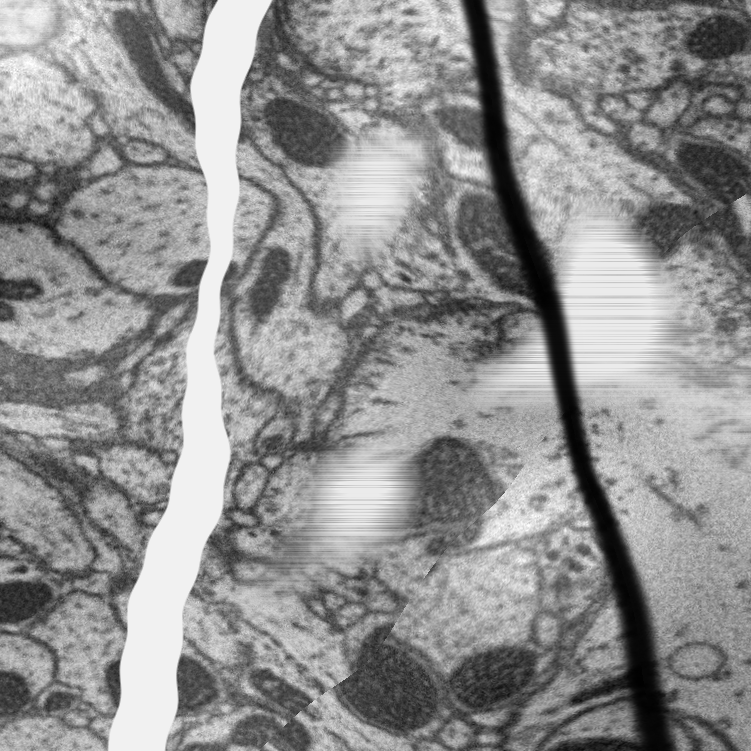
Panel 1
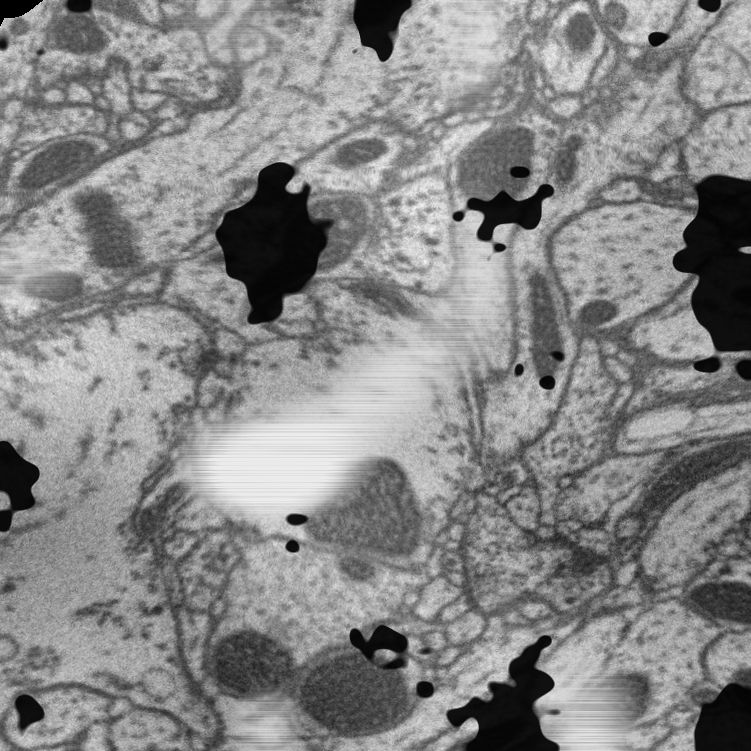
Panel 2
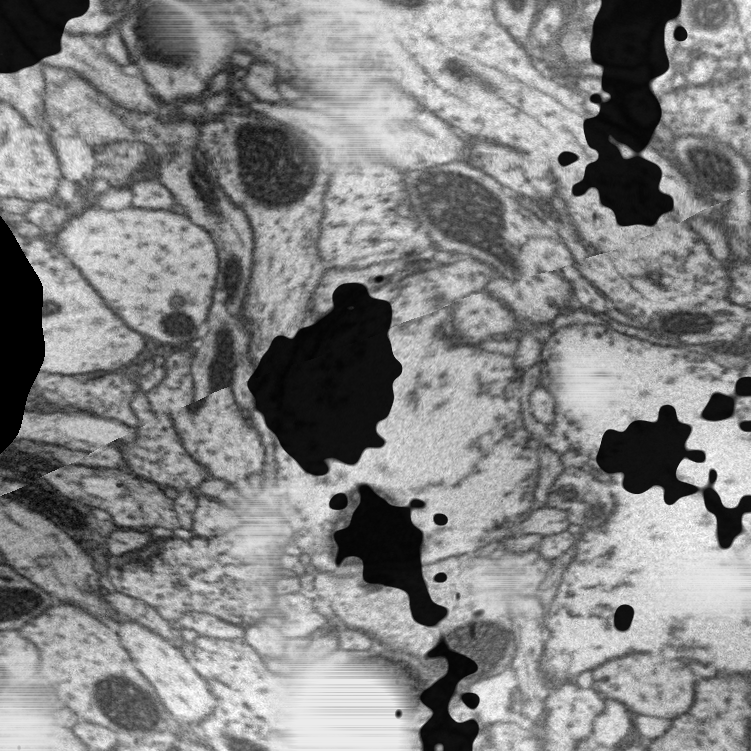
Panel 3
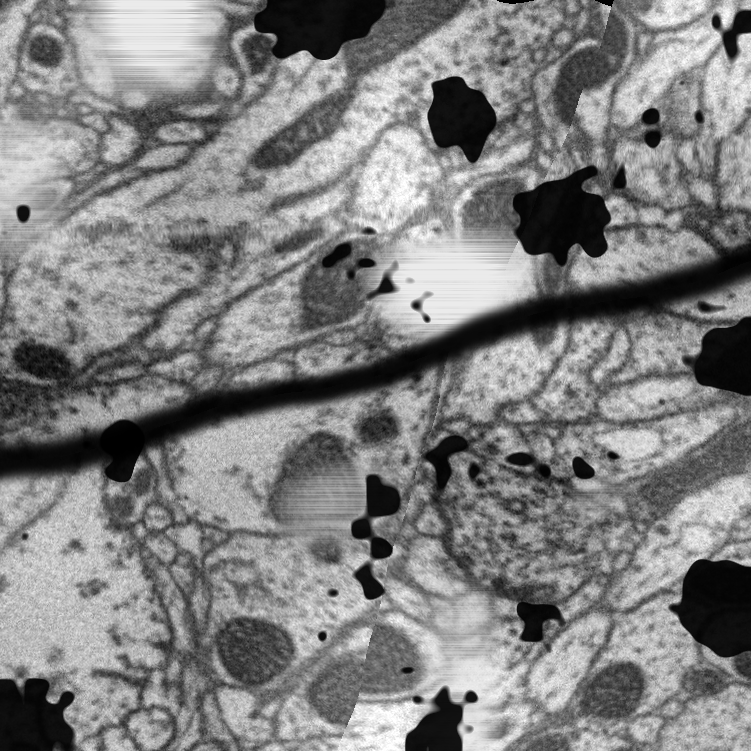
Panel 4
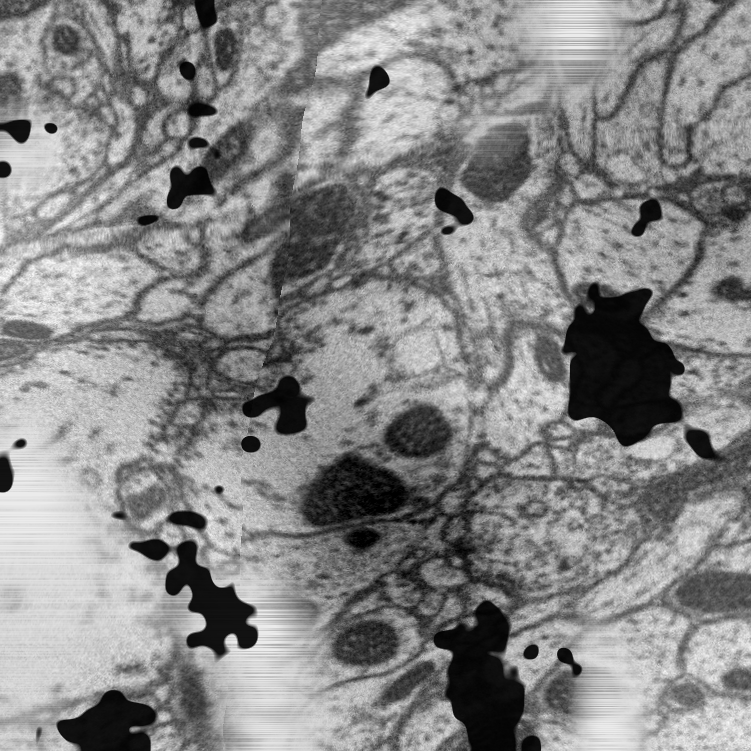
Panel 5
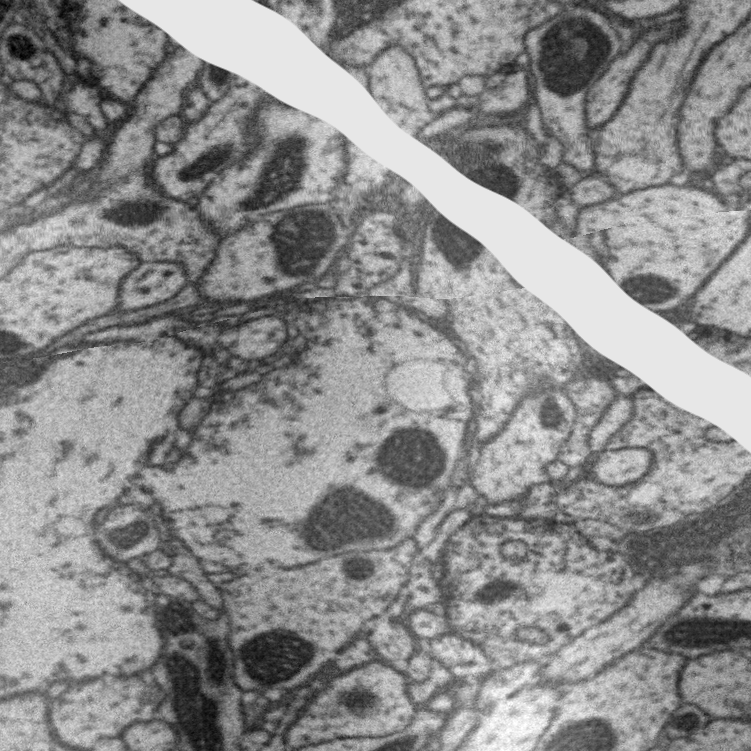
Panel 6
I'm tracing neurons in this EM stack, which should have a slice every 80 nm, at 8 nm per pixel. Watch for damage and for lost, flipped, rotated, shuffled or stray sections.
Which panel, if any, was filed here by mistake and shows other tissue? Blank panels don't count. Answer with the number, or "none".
none

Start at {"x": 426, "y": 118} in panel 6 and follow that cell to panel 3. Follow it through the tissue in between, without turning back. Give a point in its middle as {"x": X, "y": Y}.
{"x": 396, "y": 128}

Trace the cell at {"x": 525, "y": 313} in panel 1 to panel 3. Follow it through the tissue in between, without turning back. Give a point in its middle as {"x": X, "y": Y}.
{"x": 476, "y": 316}

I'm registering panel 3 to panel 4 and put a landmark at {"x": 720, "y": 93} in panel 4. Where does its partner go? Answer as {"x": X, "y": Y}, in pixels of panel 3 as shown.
{"x": 31, "y": 91}

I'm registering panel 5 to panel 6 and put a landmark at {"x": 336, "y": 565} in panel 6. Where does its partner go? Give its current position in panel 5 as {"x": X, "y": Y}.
{"x": 340, "y": 535}

